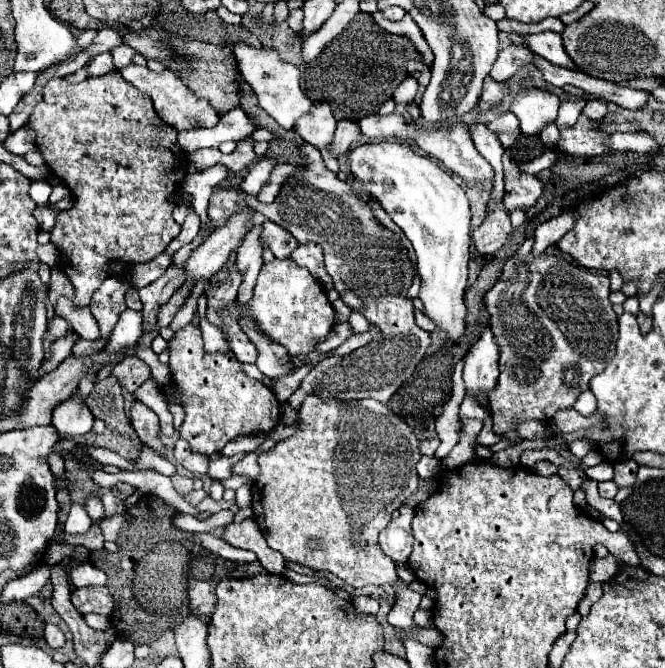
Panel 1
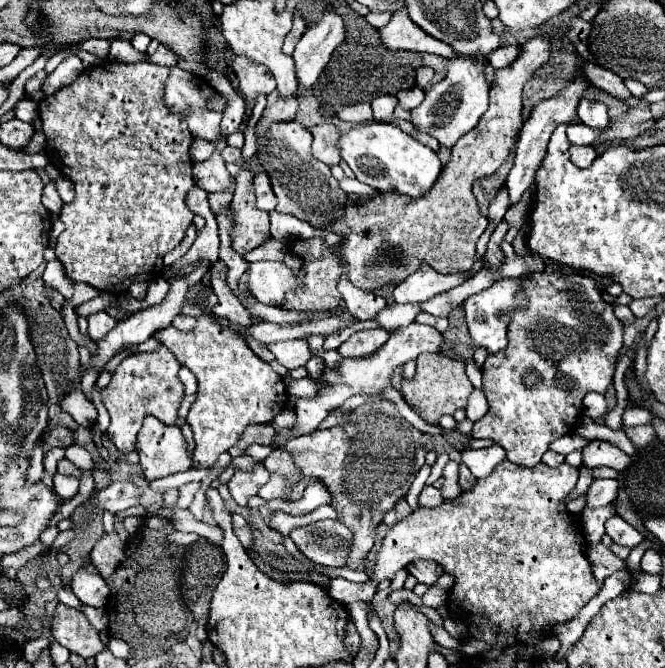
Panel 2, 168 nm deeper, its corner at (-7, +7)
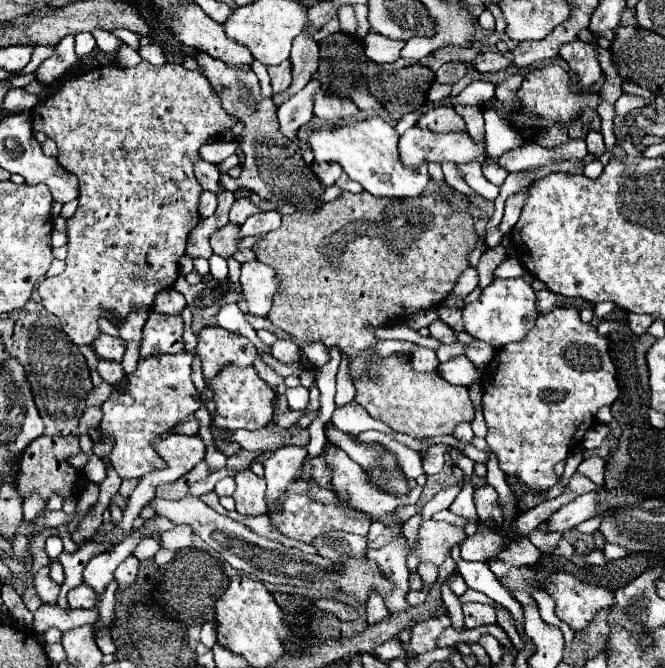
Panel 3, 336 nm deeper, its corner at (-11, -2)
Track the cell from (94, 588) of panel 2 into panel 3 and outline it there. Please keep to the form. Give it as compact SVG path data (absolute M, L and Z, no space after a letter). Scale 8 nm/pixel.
M81 583L69 591L67 601L71 609L93 609L97 605L97 593L87 583Z

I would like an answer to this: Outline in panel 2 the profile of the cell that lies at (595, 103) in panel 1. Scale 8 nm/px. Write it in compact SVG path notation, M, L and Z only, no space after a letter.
M583 98L579 104L579 120L589 126L589 128L599 128L603 130L609 124L609 116L607 116L607 106L595 100L587 100Z

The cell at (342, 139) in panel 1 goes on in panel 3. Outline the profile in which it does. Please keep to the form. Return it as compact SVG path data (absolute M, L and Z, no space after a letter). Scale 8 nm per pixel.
M309 147L303 151L303 159L305 159L305 161L307 161L307 165L313 169L313 173L323 181L323 185L327 185L327 187L329 187L329 185L333 185L333 183L339 179L339 175L343 173L343 169L341 169L341 165L339 165L339 163L333 163L333 161L317 163Z

